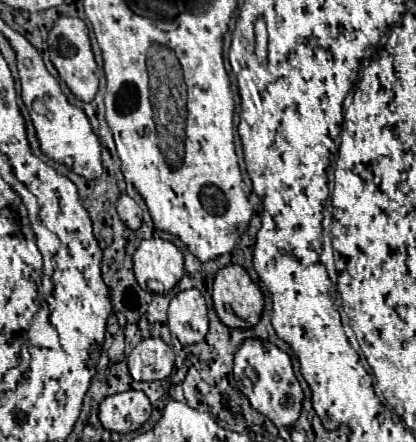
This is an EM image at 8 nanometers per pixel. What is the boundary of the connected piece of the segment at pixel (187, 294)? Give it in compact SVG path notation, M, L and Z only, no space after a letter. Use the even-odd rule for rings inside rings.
M198 289L180 291L168 309L168 327L182 345L200 343L208 333L206 301Z

